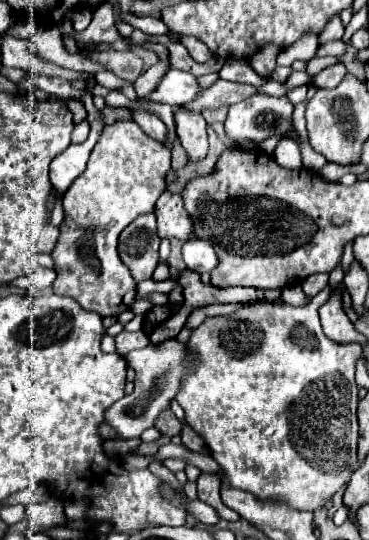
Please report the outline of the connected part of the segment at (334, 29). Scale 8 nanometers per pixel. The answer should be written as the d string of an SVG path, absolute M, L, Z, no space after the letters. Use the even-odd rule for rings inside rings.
M336 16L324 26L324 30L318 38L320 38L320 44L324 44L324 42L330 42L330 40L340 40L342 34L344 34L344 24L340 22L340 16Z

